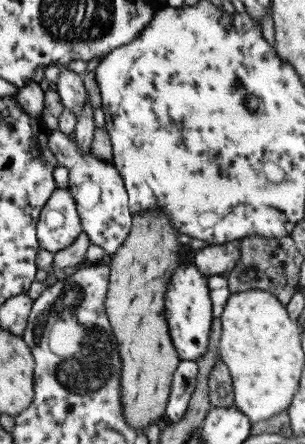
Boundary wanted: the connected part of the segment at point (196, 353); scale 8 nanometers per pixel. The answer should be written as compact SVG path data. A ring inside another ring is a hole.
M183 263L172 274L168 291L165 292L166 323L172 344L181 360L198 360L208 352L214 317L207 280L208 278L200 274L194 264Z

